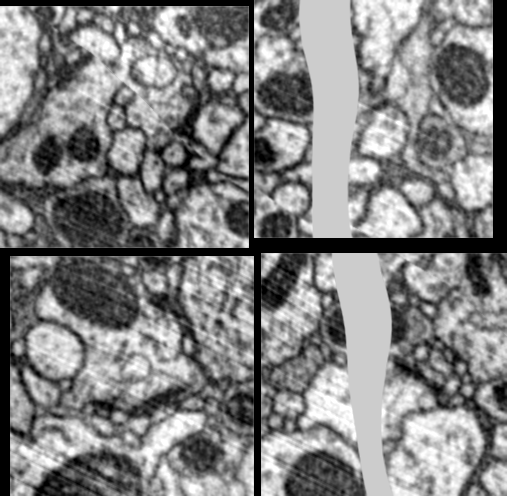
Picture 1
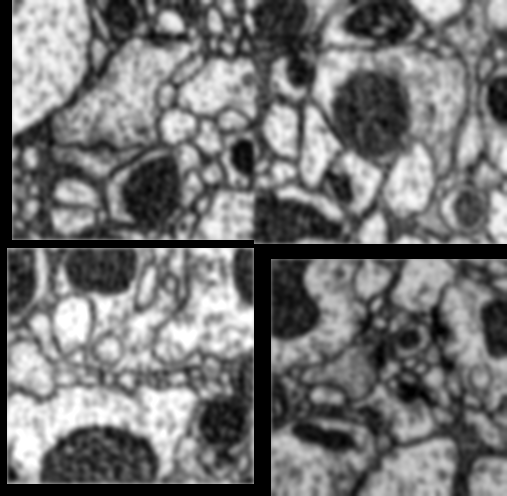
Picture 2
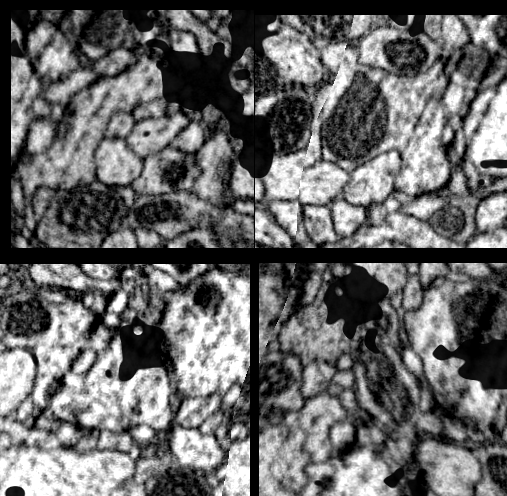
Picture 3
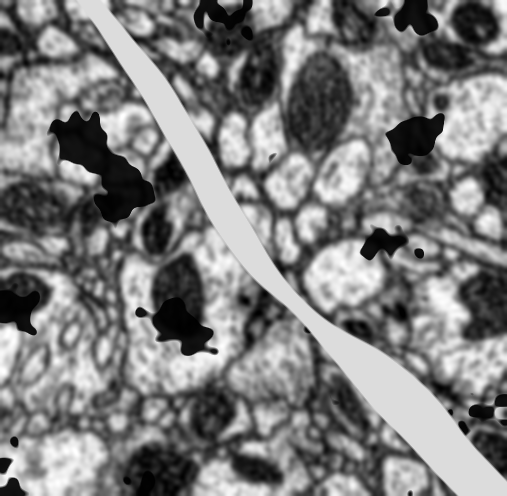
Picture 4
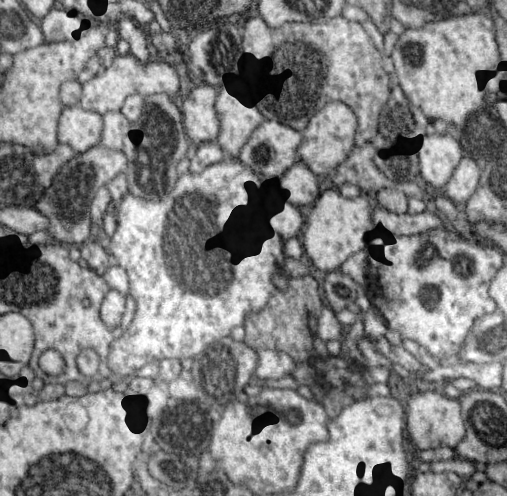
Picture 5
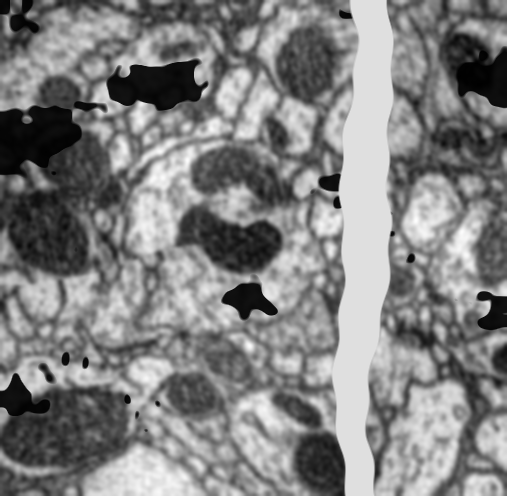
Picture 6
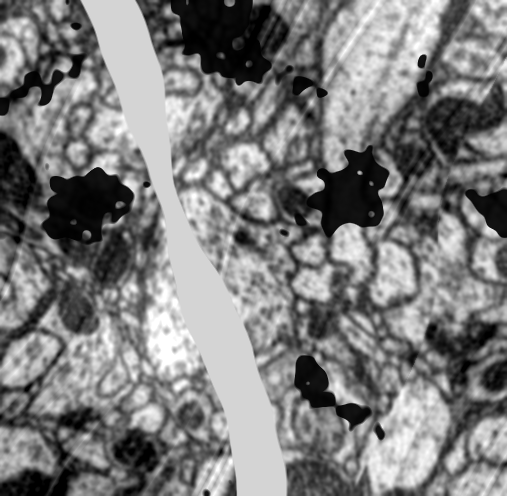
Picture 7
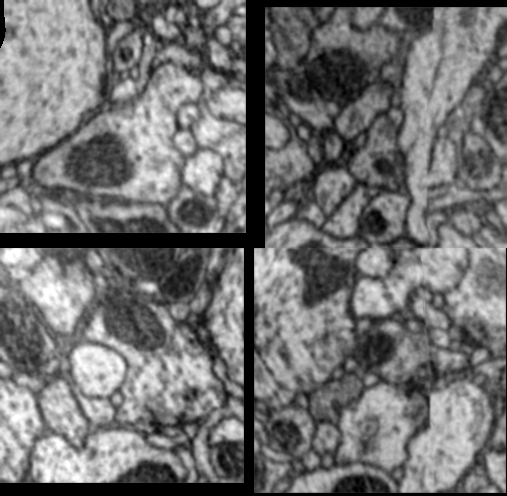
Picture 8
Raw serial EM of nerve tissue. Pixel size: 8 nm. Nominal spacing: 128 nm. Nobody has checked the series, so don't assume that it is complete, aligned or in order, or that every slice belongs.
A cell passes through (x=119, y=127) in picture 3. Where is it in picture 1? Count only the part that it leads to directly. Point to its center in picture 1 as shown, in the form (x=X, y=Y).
(x=117, y=118)

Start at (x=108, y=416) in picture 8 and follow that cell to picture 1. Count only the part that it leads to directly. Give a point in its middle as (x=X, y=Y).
(x=44, y=391)

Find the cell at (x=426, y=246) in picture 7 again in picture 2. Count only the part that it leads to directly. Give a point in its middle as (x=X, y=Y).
(x=474, y=325)

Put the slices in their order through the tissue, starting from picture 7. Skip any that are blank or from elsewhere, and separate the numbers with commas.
7, 8, 1, 6, 2, 5, 4, 3

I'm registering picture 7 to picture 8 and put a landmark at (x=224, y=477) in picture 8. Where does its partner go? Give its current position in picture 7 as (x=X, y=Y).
(x=130, y=468)

